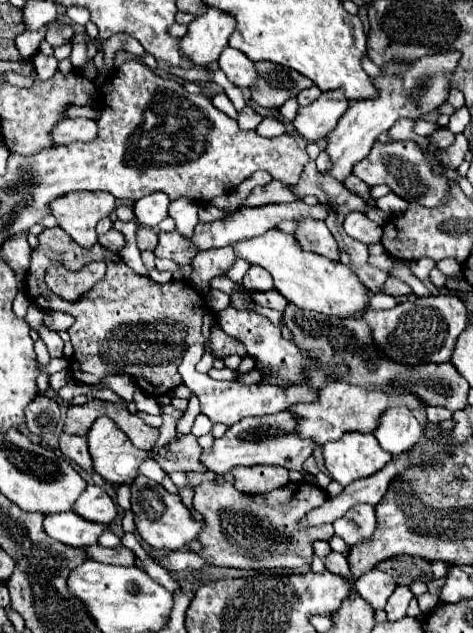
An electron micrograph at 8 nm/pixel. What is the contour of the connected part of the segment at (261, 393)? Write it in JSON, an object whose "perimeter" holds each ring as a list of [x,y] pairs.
{"perimeter":[[[200,343],[189,345],[189,349],[185,351],[181,365],[179,365],[179,375],[183,379],[183,383],[193,389],[193,393],[199,397],[199,405],[201,413],[205,417],[211,419],[211,423],[223,423],[223,425],[235,425],[237,421],[241,421],[243,417],[261,417],[261,415],[271,415],[271,413],[279,413],[295,403],[309,403],[311,399],[317,399],[317,387],[321,383],[331,383],[335,379],[335,375],[345,375],[347,367],[345,365],[337,365],[335,371],[329,371],[329,367],[317,367],[317,365],[309,365],[309,383],[311,387],[303,385],[303,387],[289,387],[289,389],[281,389],[281,387],[273,387],[273,385],[265,385],[265,383],[253,383],[253,385],[241,385],[237,381],[215,381],[209,375],[197,373],[195,365],[200,361],[205,353],[204,346]]]}

